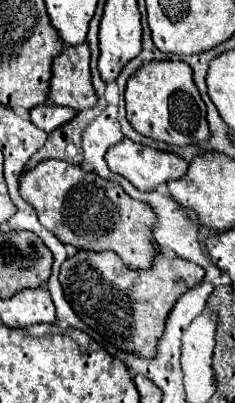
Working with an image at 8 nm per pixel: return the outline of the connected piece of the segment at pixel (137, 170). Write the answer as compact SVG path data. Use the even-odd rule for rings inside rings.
M122 138L118 144L114 144L106 152L106 162L108 162L108 168L112 172L128 178L140 190L154 190L162 182L178 180L188 170L188 162L184 158L180 158L178 154L162 152L162 150L156 150L156 148L148 148L144 144L132 142L130 138Z

